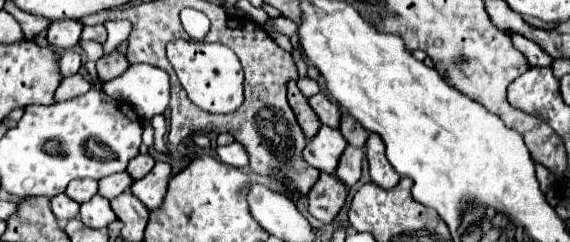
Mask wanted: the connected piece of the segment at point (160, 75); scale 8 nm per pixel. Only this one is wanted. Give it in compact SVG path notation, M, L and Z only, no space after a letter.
M129 65L129 69L101 85L107 95L115 93L133 107L141 119L163 113L169 105L169 75L153 65Z

